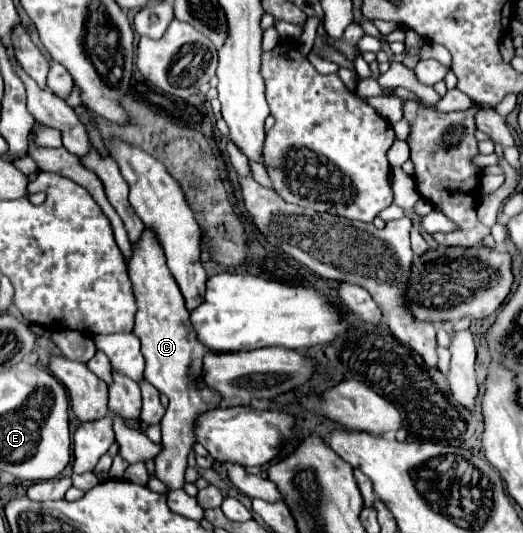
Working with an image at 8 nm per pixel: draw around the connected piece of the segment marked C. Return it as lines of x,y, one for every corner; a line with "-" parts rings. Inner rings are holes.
144,228
144,236
140,244
132,244
132,256
128,260
128,274
134,286
134,296
138,304
134,334
142,342
142,354
146,358
146,380
156,386
162,394
168,396
170,404
162,418
162,452
154,458
156,478
168,484
170,490
182,488
186,456
192,450
194,440
194,422
196,418
214,408
220,400
216,392
208,388
200,388
202,374
202,358
208,352
196,340
196,334
190,324
190,312
184,308
184,298
180,296
180,288
176,288
176,280
168,272
164,264
164,252
160,252
160,244
156,244
156,236

